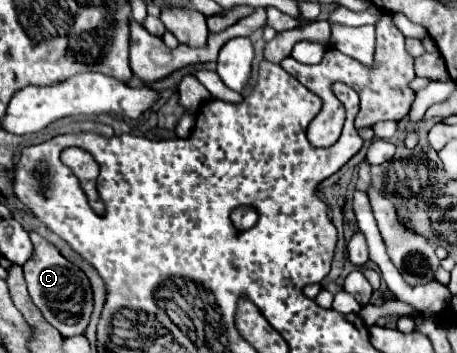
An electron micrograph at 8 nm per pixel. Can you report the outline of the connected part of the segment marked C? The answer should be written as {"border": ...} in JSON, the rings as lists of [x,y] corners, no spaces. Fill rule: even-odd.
{"border":[[[30,232],[30,240],[34,244],[34,256],[22,266],[24,278],[28,284],[28,292],[34,300],[34,304],[42,310],[44,318],[64,336],[78,336],[86,332],[86,326],[92,316],[94,300],[92,300],[92,288],[88,276],[74,266],[70,260],[66,260],[54,244],[44,240],[38,232]]]}

